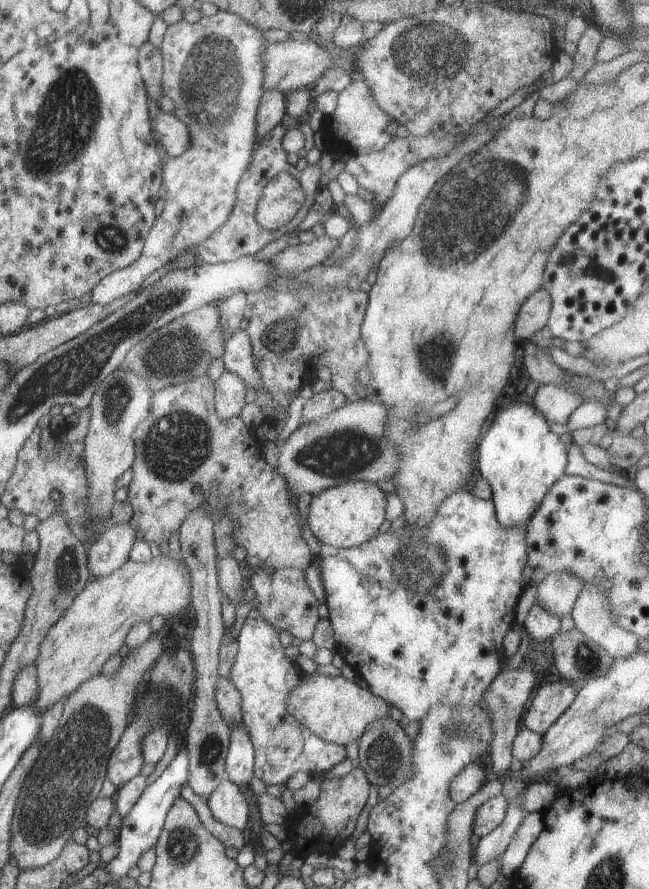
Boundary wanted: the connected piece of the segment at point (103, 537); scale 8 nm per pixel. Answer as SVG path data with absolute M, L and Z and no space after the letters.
M110 523L87 549L90 578L110 576L130 560L129 554L137 538L136 523Z

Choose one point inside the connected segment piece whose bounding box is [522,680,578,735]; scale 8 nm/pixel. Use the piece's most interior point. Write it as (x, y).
(551, 700)

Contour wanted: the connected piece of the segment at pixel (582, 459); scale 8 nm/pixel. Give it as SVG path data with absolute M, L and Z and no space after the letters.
M574 442L567 444L565 474L578 475L590 480L604 481L605 483L614 483L620 486L630 487L630 483L625 474L620 474L620 472L610 473L590 464L585 454L581 451L581 446Z

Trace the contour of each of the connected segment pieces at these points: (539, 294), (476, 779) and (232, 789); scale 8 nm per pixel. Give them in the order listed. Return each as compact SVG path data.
M538 289L521 305L515 320L514 336L518 343L528 341L547 325L551 299L547 290Z
M474 762L468 763L461 771L454 771L449 795L457 804L468 800L489 778Z
M229 780L220 783L207 798L208 806L216 820L222 824L246 830L248 828L248 802L240 787Z

